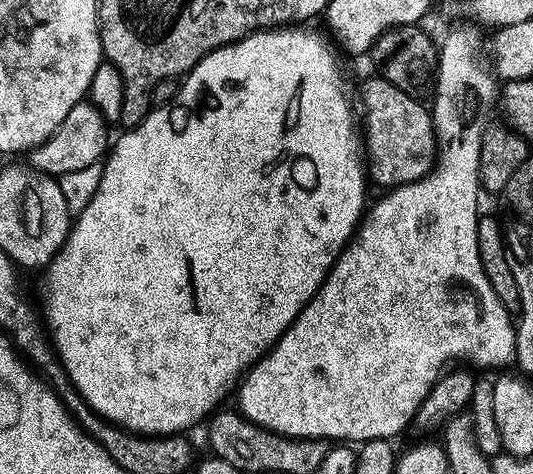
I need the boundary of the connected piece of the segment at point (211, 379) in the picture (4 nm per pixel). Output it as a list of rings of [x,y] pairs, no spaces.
[[[275,28],[273,30],[259,30],[253,34],[242,38],[238,42],[233,42],[227,46],[221,46],[206,54],[198,63],[190,69],[189,74],[181,79],[182,87],[178,90],[178,95],[171,100],[167,106],[158,106],[149,111],[146,119],[139,126],[127,129],[126,134],[118,138],[118,143],[113,143],[112,149],[105,155],[104,165],[101,167],[102,175],[98,178],[98,187],[94,190],[94,195],[86,202],[86,207],[82,211],[77,211],[70,227],[70,235],[66,237],[66,242],[58,250],[58,254],[41,271],[42,274],[42,302],[40,301],[40,313],[44,319],[45,329],[53,345],[55,355],[62,368],[70,380],[71,386],[82,401],[99,414],[107,422],[112,422],[116,426],[121,426],[124,430],[130,430],[133,434],[144,434],[147,436],[161,436],[163,434],[182,434],[189,426],[194,426],[197,422],[205,423],[223,405],[226,393],[235,389],[236,383],[241,379],[250,367],[255,366],[265,354],[269,354],[271,348],[280,340],[280,336],[296,320],[296,316],[312,300],[312,296],[324,284],[328,272],[334,267],[334,262],[342,255],[342,249],[346,243],[354,237],[354,231],[358,228],[358,223],[364,217],[367,209],[366,186],[368,187],[368,171],[364,165],[364,142],[360,137],[360,130],[354,127],[354,114],[350,111],[350,102],[346,99],[346,94],[342,91],[342,70],[338,67],[338,58],[326,47],[326,42],[314,30],[310,28]]]

